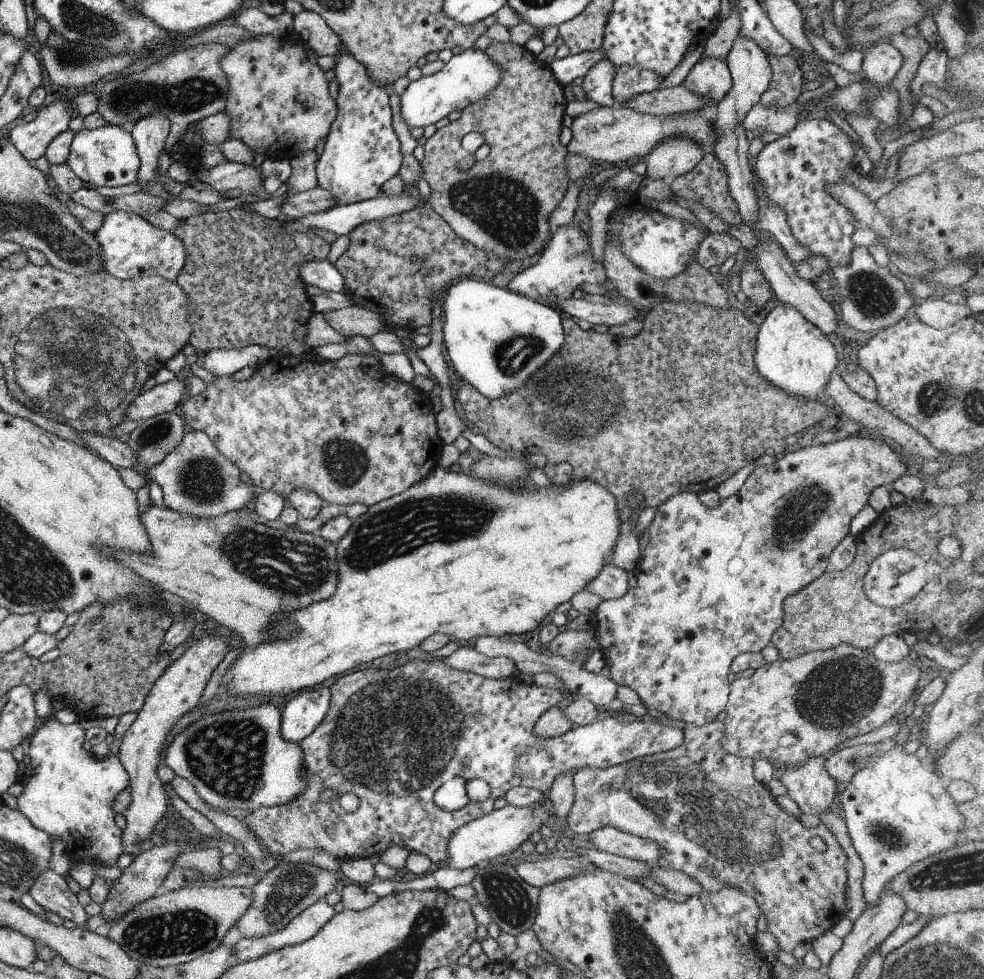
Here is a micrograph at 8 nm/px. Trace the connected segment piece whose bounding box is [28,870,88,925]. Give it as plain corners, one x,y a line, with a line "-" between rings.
52,870
41,873
33,881
28,894
45,911
53,912
75,924
82,925
88,918
83,911
84,906
67,887
64,877

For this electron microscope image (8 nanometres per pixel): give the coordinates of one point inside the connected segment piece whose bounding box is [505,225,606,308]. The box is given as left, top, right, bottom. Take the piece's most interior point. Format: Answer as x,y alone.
565,263

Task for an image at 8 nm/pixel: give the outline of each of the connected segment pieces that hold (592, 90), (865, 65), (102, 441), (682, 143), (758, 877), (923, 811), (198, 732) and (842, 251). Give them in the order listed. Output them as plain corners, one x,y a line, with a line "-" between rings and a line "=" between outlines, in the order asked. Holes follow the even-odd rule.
602,56
583,76
582,90
587,94
588,100
608,107
615,106
612,98
612,80
616,70
614,64
=
879,40
862,50
860,74
875,85
889,85
902,64
902,57
887,40
=
79,433
81,440
87,442
87,450
94,452
99,458
116,469
135,469
134,452
119,440
100,437
91,433
=
677,135
667,137
645,155
645,173
651,179
674,179
689,172
705,152
705,148
689,137
=
711,721
710,723
696,727
685,723
683,726
682,743
671,751
647,755
644,758
637,758
633,761
610,766
604,769
597,767
583,767
572,773
572,783
574,786
573,803
566,817
566,824
573,834
589,834
603,827
613,827
618,831
629,833
647,842
655,841
662,848
662,855
655,861
655,865
663,867
665,870
678,870
687,876
694,878
701,886
703,891
713,892
721,890
724,885
734,887
738,891
745,893
756,900
757,910
760,910
761,918
765,918
767,932
770,932
777,941
779,950
791,952
795,946
811,942
823,932
829,930
839,918
845,914
845,861
847,858
842,852
839,844
829,830
819,823
814,828
804,828
797,818
790,817
781,811
776,805
774,798
769,794
766,786
755,780
751,773
752,760
748,758
730,755
722,749
720,738
723,734
723,723
721,721
-
811,838
821,838
825,843
825,849
818,852
809,845
=
893,748
891,751
886,751
885,753
880,753
879,755
874,753
869,760
870,762
867,763
865,768
857,771
852,776
850,781
847,783
847,786
845,786
845,790
841,792
839,802
841,802
841,808
843,808
844,812
847,836
849,836
850,842
863,865
863,878
861,881
862,896
865,904
872,907
879,902
880,895
882,894
886,883
890,881
892,877
899,874
902,870
905,870
909,865
923,860
925,857
953,848
957,843
963,841
963,834
967,827
964,826
964,815
959,812
959,808
956,806
955,800
953,800
952,796
945,790
945,787
939,786
933,772
925,766
924,761
917,759
917,757
904,757
900,750
896,748
=
265,701
257,706
225,710
193,721
169,742
161,763
166,764
175,775
189,781
201,800
211,808
234,813
241,809
250,812
261,807
278,807
303,793
306,789
303,755
298,743
286,741
280,735
280,712
=
807,117
804,121
799,121
787,134
765,144
755,152
753,174
762,182
764,197
771,205
784,210
792,237
809,252
822,254
828,260
830,268
835,265
845,266
849,262
854,245
851,242
851,234
856,228
853,226
855,223
852,222
851,212
826,193
826,186
841,181
844,168
853,169
850,164
852,156
853,147
850,138
827,117

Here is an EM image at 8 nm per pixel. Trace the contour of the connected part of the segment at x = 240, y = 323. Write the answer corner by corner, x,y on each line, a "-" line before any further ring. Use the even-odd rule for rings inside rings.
233,208
187,217
182,226
171,231
184,246
184,265
174,282
187,296
186,311
191,325
188,343
193,346
197,354
206,353
211,349
240,349
249,345
274,349
278,354
281,352
280,349
285,349
291,356
308,354
302,337
309,315
313,313
312,302
303,291
303,284
296,274
297,267
305,261
327,258
330,246
311,229
294,233
284,231
284,221
289,220
291,218
283,213
279,213
271,220
255,212
-
213,246
219,248
221,252
221,256
219,258
215,256
215,260
213,260

